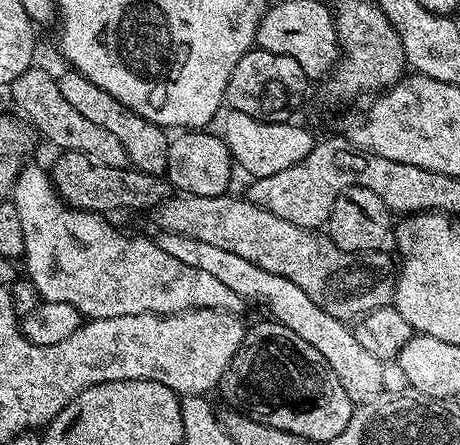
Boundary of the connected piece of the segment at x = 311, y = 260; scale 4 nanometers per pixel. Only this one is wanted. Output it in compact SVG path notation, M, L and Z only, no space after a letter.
M228 193L217 197L197 197L176 194L168 198L167 202L160 203L154 212L156 228L159 231L172 231L185 237L197 237L197 241L218 245L228 253L237 253L237 257L245 257L245 261L253 261L253 265L269 273L277 273L277 277L285 277L285 281L293 281L297 289L303 289L309 295L313 305L321 305L325 313L344 321L355 321L379 307L388 306L394 300L397 267L394 262L391 264L390 257L385 253L386 250L346 251L338 247L326 233L320 233L309 227L289 225L289 221L281 221L281 217L273 217L273 213L253 205L246 197L234 199L233 195Z

